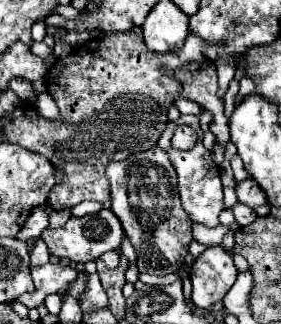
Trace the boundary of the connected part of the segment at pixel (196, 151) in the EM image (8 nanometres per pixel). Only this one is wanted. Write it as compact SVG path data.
M181 115L179 117L179 123L185 123L185 125L191 125L199 139L195 143L195 147L191 151L173 151L171 147L171 127L173 127L173 121L167 123L165 127L165 133L159 137L157 141L157 147L165 149L165 153L169 153L169 159L173 161L173 167L177 171L177 177L179 177L179 195L181 195L181 203L183 203L183 209L185 213L189 215L189 219L193 223L203 223L207 227L217 227L219 225L219 213L225 209L223 205L223 191L221 191L221 175L219 175L219 167L215 165L215 161L211 159L211 153L203 147L203 129L199 125L199 117L195 115Z

